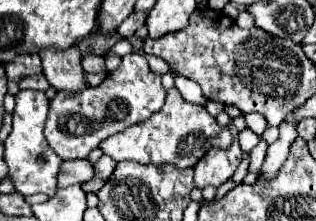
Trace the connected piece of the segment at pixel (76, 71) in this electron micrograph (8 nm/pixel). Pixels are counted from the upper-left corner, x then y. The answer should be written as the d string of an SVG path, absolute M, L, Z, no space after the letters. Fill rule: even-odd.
M72 46L72 50L44 50L40 58L44 76L52 88L64 92L80 92L88 88L82 56L76 46Z

